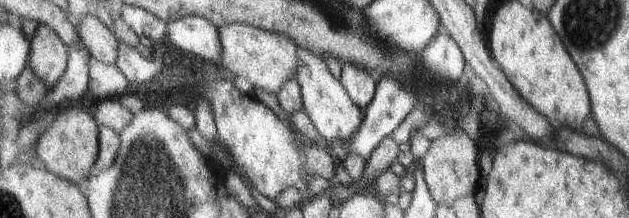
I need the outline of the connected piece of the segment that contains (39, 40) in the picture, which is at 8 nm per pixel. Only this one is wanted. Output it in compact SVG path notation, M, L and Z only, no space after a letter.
M46 24L33 39L33 54L29 67L52 90L69 70L69 46Z

